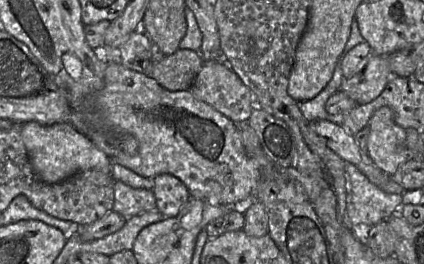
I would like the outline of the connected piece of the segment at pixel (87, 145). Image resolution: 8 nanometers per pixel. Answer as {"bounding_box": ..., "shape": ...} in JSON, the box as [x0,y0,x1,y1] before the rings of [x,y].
{"bounding_box":[21,121,112,183],"shape":[[[35,121],[24,123],[21,130],[32,169],[41,181],[59,183],[66,178],[86,170],[98,170],[111,174],[112,161],[100,151],[83,132],[68,123],[42,125]]]}

